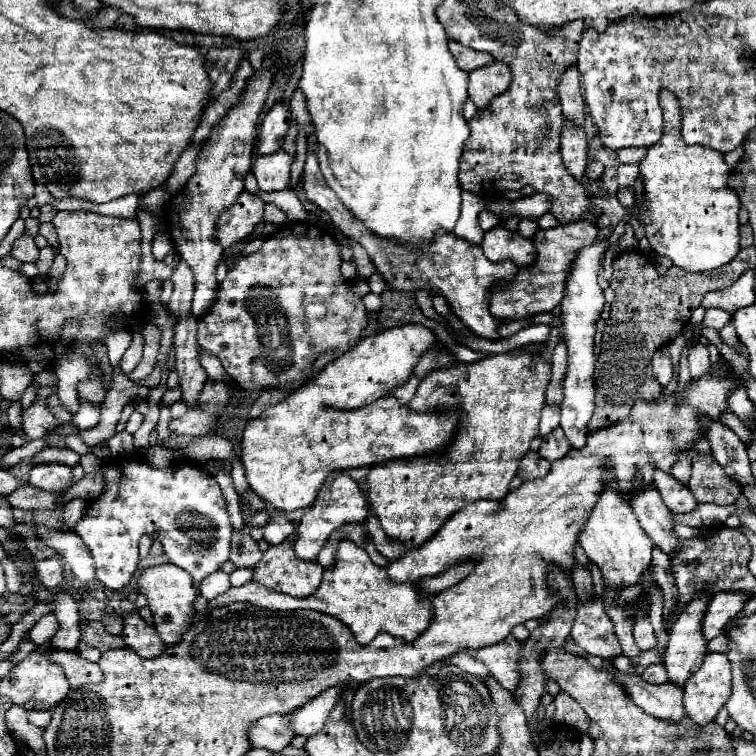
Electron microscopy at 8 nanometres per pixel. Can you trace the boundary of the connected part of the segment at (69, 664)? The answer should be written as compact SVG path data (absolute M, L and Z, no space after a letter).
M54 649L50 659L64 667L64 673L66 673L66 679L70 681L70 687L82 687L88 683L100 683L102 681L100 667L96 663L86 661L76 651L68 653L68 651Z

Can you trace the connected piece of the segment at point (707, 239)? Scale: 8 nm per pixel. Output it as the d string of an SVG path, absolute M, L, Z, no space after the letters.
M662 91L662 109L664 109L664 135L660 143L654 143L646 149L646 157L638 163L640 179L644 183L642 203L640 203L640 221L646 227L646 239L658 255L666 255L672 259L676 267L686 271L712 271L728 261L732 261L738 253L738 209L740 201L732 187L728 187L726 177L730 167L724 163L722 153L702 145L686 145L680 137L680 107L672 93Z

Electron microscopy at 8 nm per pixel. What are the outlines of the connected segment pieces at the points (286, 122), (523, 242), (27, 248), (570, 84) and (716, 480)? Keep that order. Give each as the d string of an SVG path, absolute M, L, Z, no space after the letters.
M278 101L270 107L260 123L258 133L258 155L270 155L282 147L282 139L290 129L290 105Z
M496 225L490 231L486 231L480 245L490 261L510 259L518 267L530 265L536 255L532 239L526 239L520 233L506 229L504 225Z
M22 233L22 235L14 241L10 255L16 257L18 261L22 261L22 263L24 263L24 261L34 263L34 261L38 259L38 247L36 247L36 243L34 243L34 237Z
M572 65L564 75L562 81L558 85L558 97L562 103L562 113L564 119L574 123L574 125L582 125L584 117L586 117L586 103L580 91L580 73L576 69L576 65Z
M696 453L692 457L692 475L688 487L698 503L730 505L742 493L742 485L728 477L712 455L704 453Z

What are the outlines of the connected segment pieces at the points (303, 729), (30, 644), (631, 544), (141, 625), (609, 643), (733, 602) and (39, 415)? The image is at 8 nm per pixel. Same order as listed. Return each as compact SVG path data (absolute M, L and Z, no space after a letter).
M348 685L330 687L328 691L322 691L320 695L316 695L316 699L308 699L308 703L304 707L298 707L296 711L288 713L292 731L296 731L296 735L304 735L304 737L310 737L316 731L320 731L324 727L328 713L332 711L334 703L340 699L342 687L348 687Z
M26 634L18 648L18 651L12 658L12 663L16 664L18 661L22 661L22 659L27 657L34 649L36 649L36 647L37 645L30 639L29 635Z
M608 487L608 491L600 495L596 507L592 507L588 515L588 523L584 523L584 531L580 531L578 541L584 547L588 559L602 569L604 583L612 587L626 587L636 583L650 565L650 551L654 545L634 517L628 499L624 499L616 487Z
M138 611L124 613L122 639L128 647L132 647L142 657L154 657L160 651L164 651L164 643L160 643L156 629L150 623L146 623Z
M592 595L588 601L578 605L578 615L570 637L588 653L600 655L604 659L620 655L620 645L614 635L614 625L610 623L604 603L600 597Z
M718 593L708 601L706 615L702 619L702 629L704 629L704 639L710 641L714 639L728 623L732 615L736 615L744 603L748 601L748 595L744 593Z
M38 397L32 403L32 407L22 413L22 427L30 439L42 439L46 433L50 433L58 425L62 425L62 421L56 419L52 413L48 413L46 399Z

